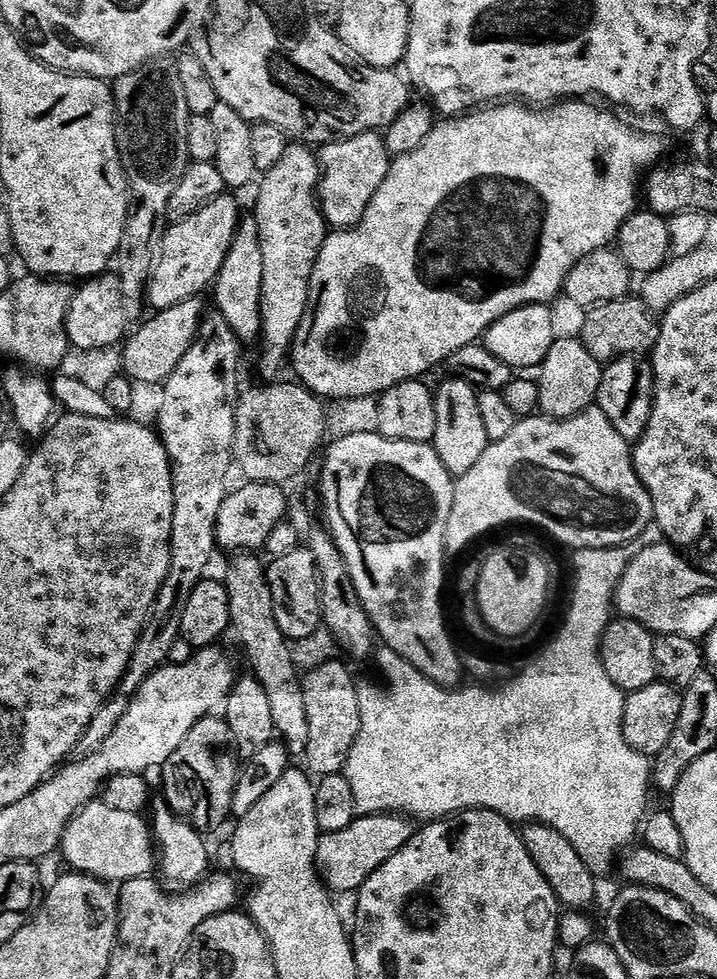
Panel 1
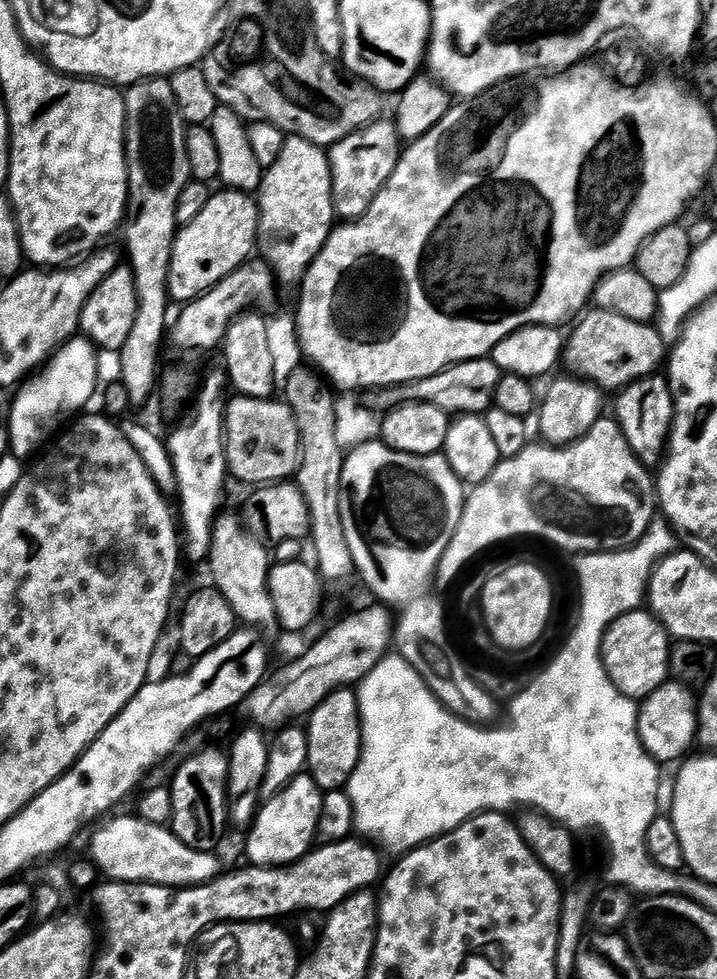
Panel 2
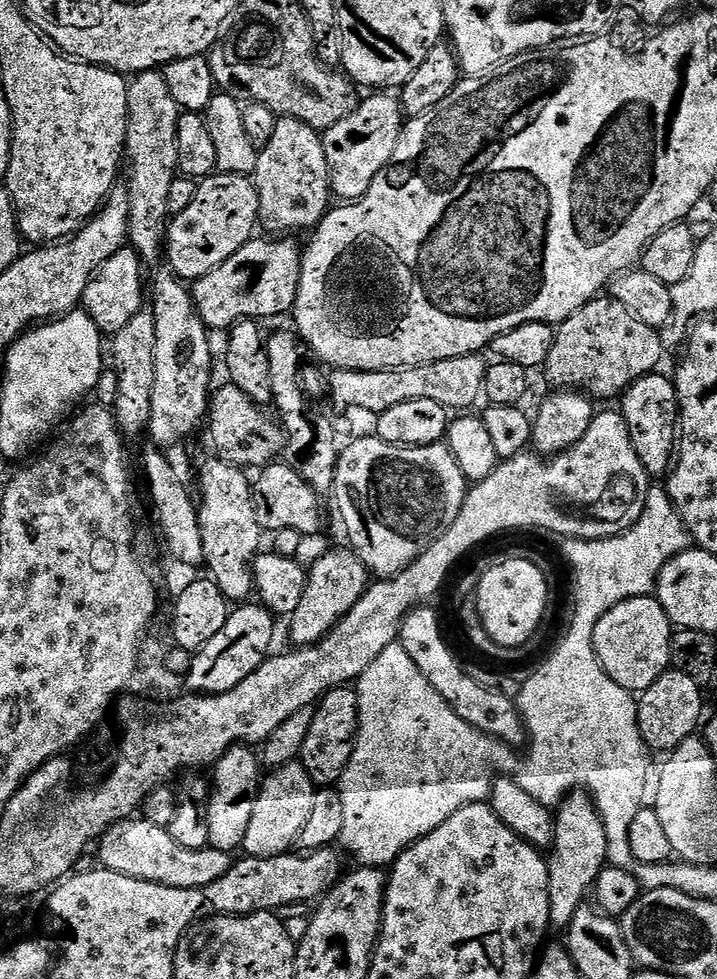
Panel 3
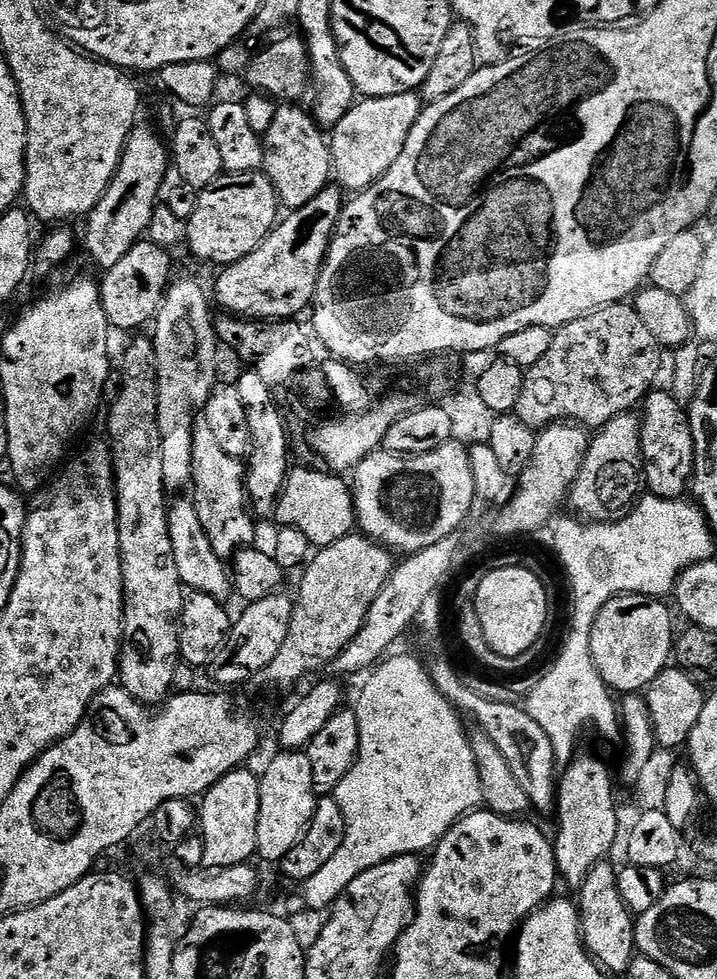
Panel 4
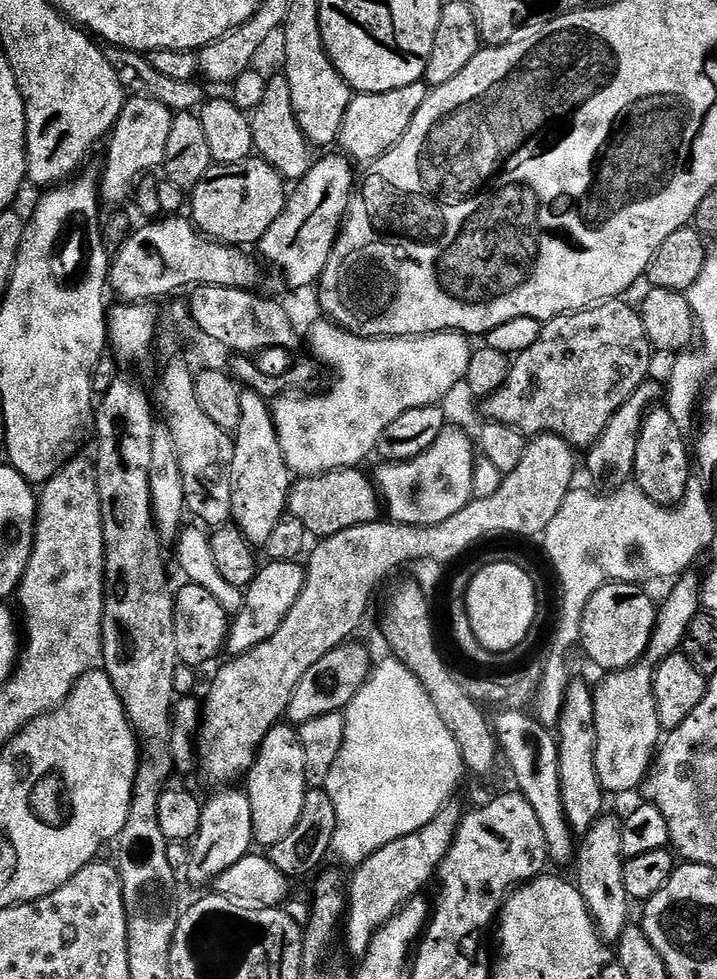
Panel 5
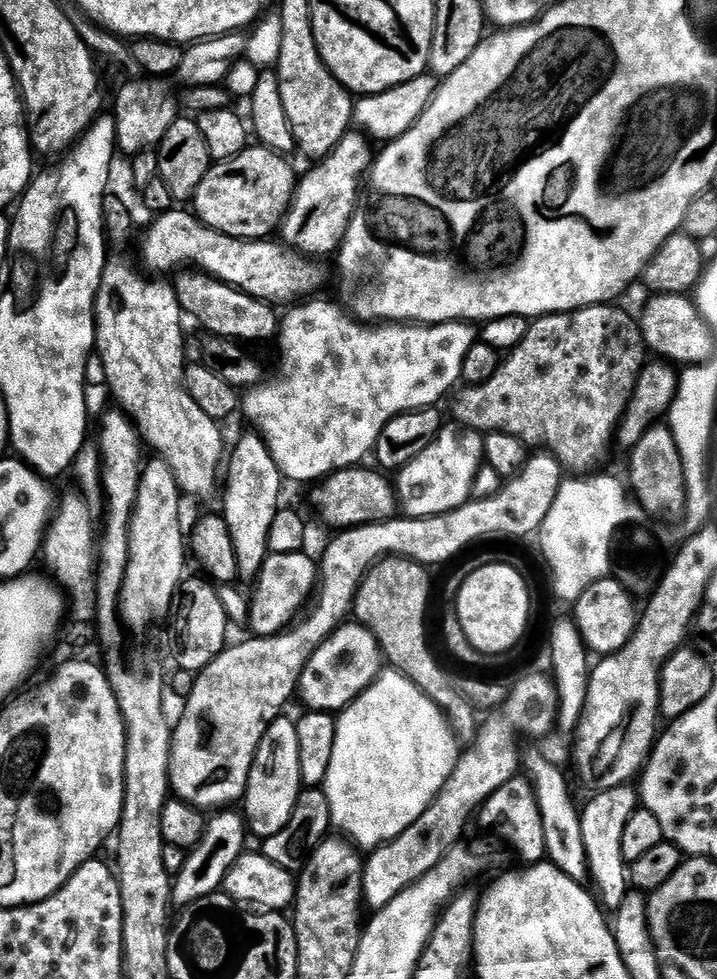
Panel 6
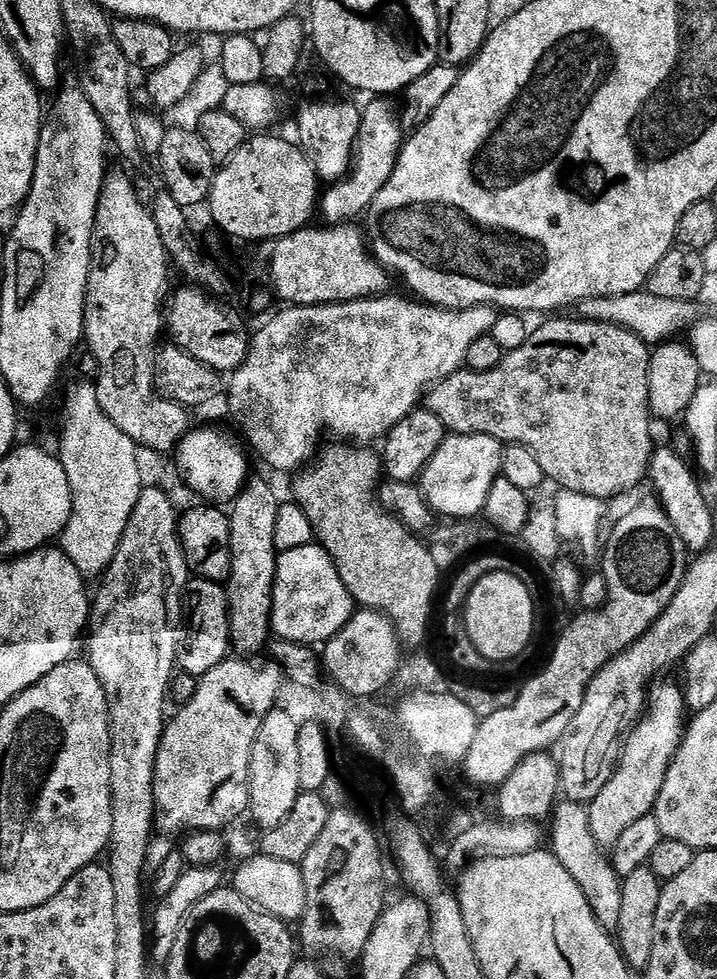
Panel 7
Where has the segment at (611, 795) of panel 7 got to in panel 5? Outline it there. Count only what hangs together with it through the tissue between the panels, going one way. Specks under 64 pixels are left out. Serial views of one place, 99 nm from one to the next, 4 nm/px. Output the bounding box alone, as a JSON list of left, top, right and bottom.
[575,814,630,942]

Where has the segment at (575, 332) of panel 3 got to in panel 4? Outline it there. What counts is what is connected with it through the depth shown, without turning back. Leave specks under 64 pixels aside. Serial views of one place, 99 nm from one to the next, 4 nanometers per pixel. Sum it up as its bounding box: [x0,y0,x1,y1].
[514,302,658,430]

